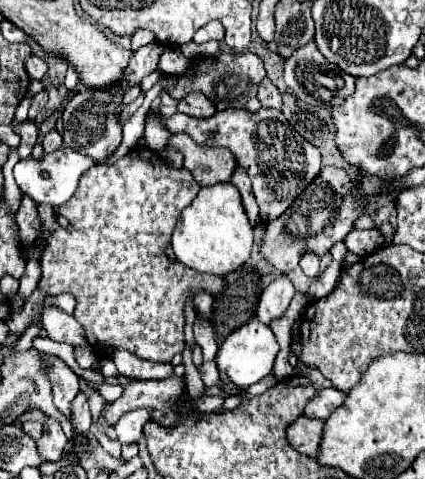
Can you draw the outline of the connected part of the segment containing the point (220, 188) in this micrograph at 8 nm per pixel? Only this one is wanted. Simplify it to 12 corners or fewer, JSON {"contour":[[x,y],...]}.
{"contour":[[232,183],[202,187],[172,233],[176,259],[226,275],[254,229]]}

